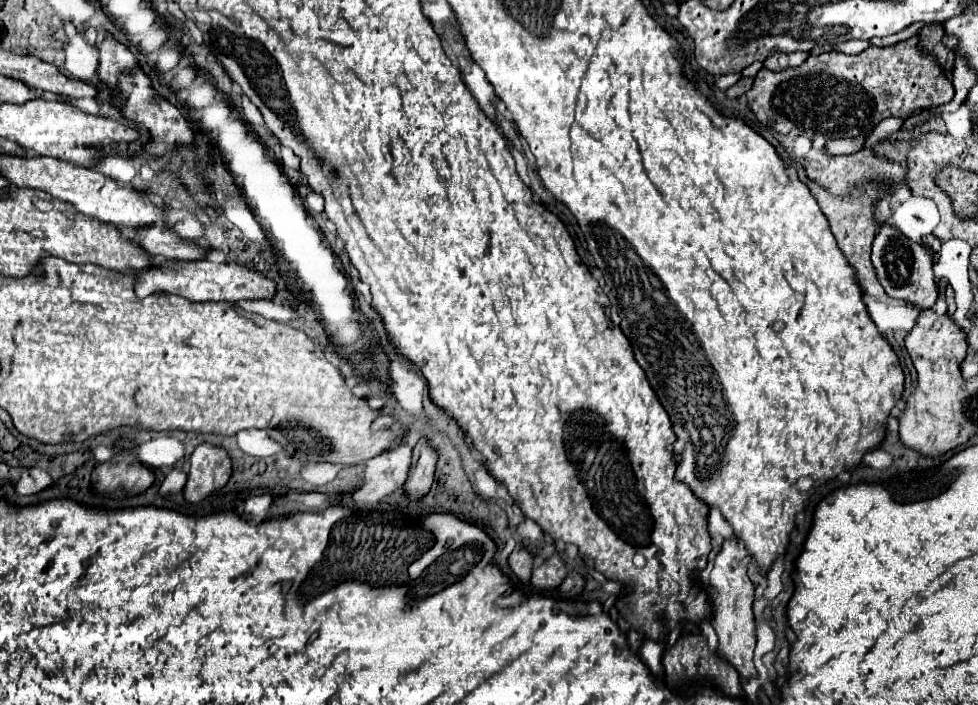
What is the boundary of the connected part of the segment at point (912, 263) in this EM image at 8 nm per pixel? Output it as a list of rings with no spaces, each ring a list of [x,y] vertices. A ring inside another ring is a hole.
[[[882,226],[872,244],[872,264],[878,282],[890,298],[902,298],[914,304],[918,310],[928,310],[934,306],[938,292],[932,274],[932,252],[928,248],[912,242],[892,226]]]

